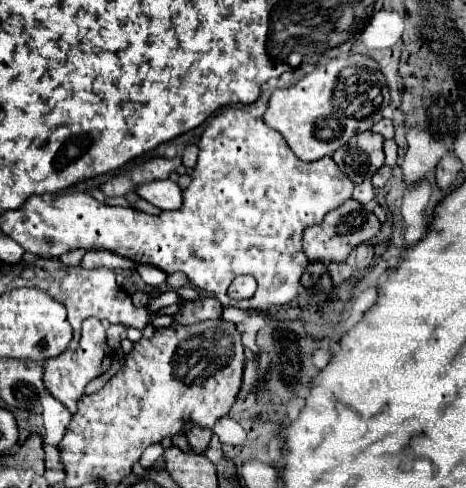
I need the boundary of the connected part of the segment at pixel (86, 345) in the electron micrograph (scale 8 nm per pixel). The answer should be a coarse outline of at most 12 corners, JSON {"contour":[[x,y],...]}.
{"contour":[[82,323],[80,347],[44,363],[44,385],[74,413],[106,369],[106,329]]}

